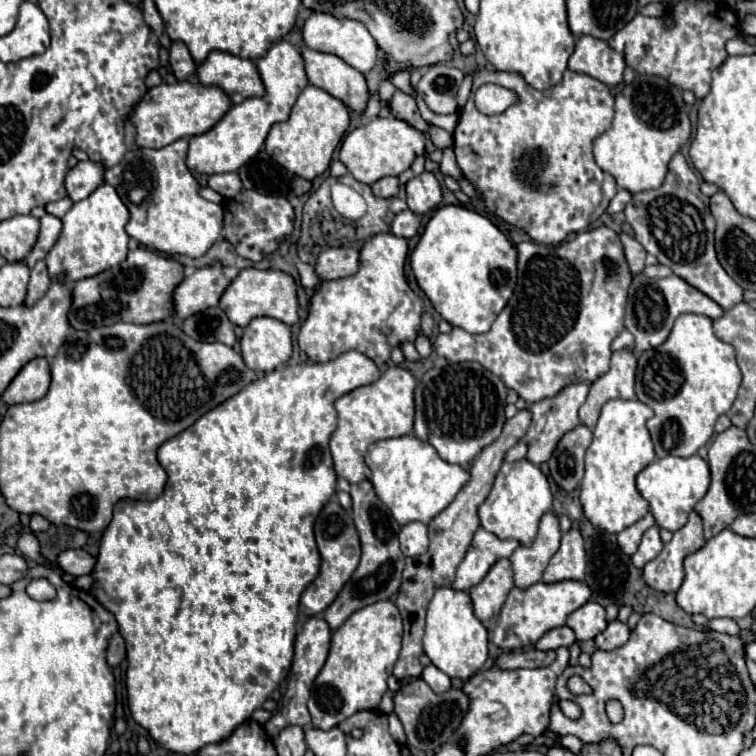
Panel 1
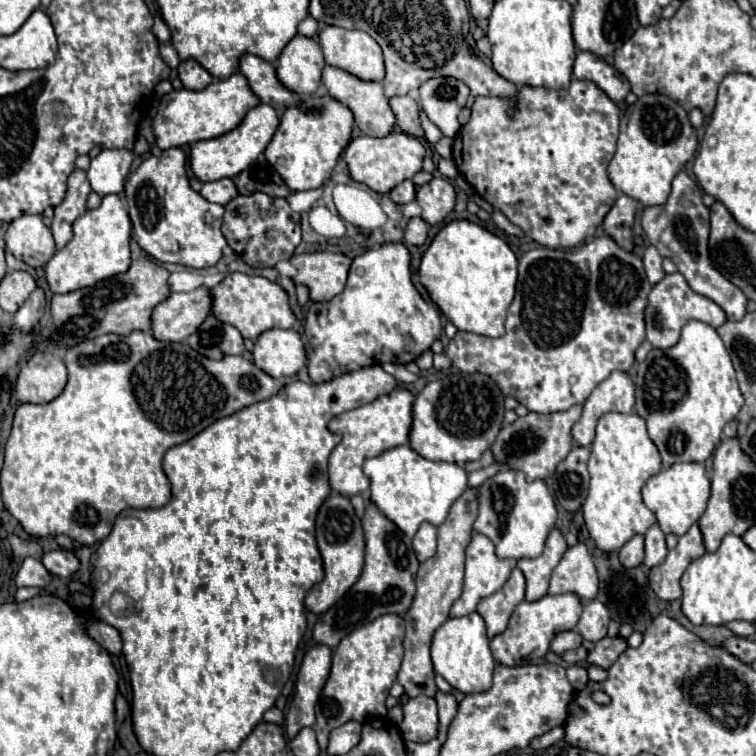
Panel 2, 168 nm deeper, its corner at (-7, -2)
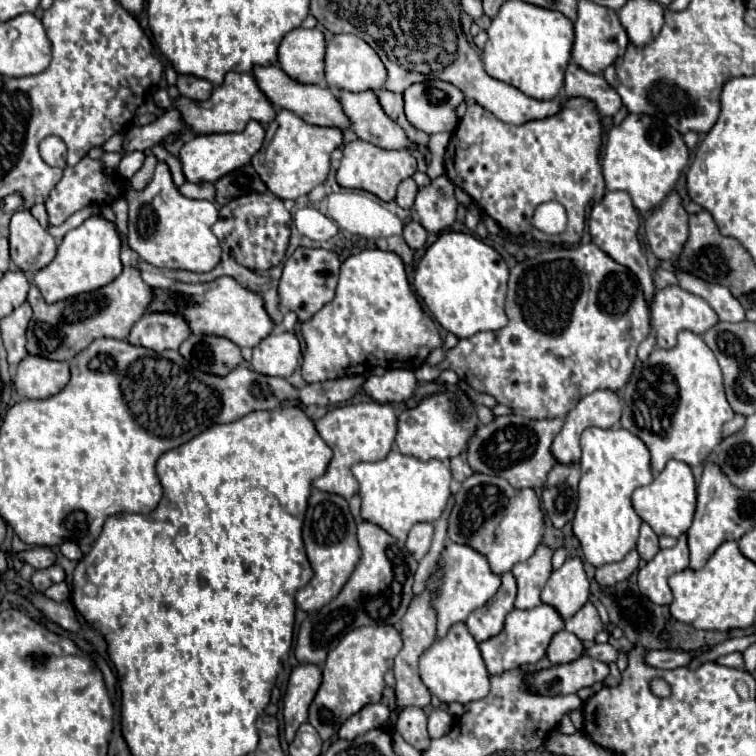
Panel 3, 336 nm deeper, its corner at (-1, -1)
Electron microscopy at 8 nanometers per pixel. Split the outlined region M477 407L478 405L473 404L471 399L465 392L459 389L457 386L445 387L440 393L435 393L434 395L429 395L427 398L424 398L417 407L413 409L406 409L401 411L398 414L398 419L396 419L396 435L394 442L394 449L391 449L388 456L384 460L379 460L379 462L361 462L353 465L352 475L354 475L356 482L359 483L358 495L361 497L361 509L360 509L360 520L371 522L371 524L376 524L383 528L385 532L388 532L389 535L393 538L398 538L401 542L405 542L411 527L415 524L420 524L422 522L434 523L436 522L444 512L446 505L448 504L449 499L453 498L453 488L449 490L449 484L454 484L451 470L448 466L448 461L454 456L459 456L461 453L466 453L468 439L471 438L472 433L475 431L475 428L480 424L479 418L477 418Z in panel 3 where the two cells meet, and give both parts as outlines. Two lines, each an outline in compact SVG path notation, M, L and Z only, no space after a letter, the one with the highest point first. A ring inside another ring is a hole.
M445 387L440 393L424 398L416 408L398 414L394 447L401 454L415 456L419 460L437 459L448 462L454 456L466 453L468 439L480 424L477 407L459 387Z
M391 449L388 456L379 462L361 462L353 465L352 475L359 483L358 495L361 497L360 520L371 522L383 528L393 538L405 542L411 527L422 522L434 523L444 512L449 499L453 498L453 488L449 490L449 484L454 484L451 470L446 461L437 459L419 460L415 456L401 454L399 449Z

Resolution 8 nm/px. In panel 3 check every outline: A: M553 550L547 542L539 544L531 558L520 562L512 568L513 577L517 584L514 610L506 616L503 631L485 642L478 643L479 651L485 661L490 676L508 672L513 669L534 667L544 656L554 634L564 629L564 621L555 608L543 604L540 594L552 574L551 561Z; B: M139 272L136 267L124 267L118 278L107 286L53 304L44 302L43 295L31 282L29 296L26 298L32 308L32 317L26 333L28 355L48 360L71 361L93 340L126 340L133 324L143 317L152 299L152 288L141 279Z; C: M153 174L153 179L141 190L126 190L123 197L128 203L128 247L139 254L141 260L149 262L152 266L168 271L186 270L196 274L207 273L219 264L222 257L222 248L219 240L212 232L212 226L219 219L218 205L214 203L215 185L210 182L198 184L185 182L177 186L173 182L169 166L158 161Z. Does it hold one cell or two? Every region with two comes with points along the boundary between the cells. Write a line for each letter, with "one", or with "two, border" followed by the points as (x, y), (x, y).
A: two, border (541, 603), (528, 609), (514, 608)
B: one
C: two, border (178, 188), (186, 197), (204, 198), (213, 201)

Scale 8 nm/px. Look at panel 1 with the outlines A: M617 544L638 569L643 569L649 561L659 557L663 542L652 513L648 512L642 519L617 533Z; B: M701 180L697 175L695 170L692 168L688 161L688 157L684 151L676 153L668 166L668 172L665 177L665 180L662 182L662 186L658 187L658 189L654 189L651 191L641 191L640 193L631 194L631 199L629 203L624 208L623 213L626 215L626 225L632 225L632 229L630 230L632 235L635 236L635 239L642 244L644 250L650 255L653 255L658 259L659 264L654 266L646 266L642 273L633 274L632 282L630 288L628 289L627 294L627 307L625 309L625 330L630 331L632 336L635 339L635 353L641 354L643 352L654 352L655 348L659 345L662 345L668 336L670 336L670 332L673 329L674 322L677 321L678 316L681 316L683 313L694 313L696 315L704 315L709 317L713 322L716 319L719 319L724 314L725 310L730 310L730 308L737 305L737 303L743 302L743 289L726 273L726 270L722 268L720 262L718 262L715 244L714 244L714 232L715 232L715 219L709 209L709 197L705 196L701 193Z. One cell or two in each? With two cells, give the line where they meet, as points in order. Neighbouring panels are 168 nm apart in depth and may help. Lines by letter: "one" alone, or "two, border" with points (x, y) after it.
A: two, border (654, 524), (643, 533), (631, 557)
B: two, border (659, 264), (667, 266), (725, 309)

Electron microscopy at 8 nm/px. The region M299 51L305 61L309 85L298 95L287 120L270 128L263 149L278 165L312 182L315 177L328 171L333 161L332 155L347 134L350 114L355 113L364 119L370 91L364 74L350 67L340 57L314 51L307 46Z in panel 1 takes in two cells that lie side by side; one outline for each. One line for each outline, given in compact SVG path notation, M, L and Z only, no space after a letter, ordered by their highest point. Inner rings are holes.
M307 46L300 48L305 61L309 84L323 89L342 101L346 107L364 119L370 91L363 73L356 71L330 53L314 51Z
M309 84L298 95L294 106L290 110L290 116L286 121L276 123L270 128L266 136L263 149L274 162L284 169L311 181L328 171L332 155L339 146L350 123L351 111L330 93L326 93L319 87Z

